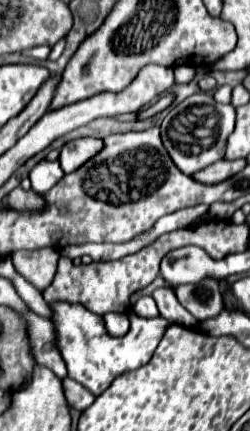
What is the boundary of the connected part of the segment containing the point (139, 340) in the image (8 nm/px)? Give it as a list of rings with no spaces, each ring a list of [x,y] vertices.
[[[49,302],[49,304],[51,304],[49,308],[51,308],[51,322],[55,326],[57,348],[67,364],[69,378],[81,382],[95,396],[107,390],[107,386],[119,374],[145,366],[145,362],[151,360],[153,350],[157,348],[159,340],[163,338],[169,326],[169,322],[161,316],[139,318],[137,314],[131,314],[131,330],[125,336],[111,336],[105,328],[103,316],[97,316],[85,310],[83,306],[71,302]]]

